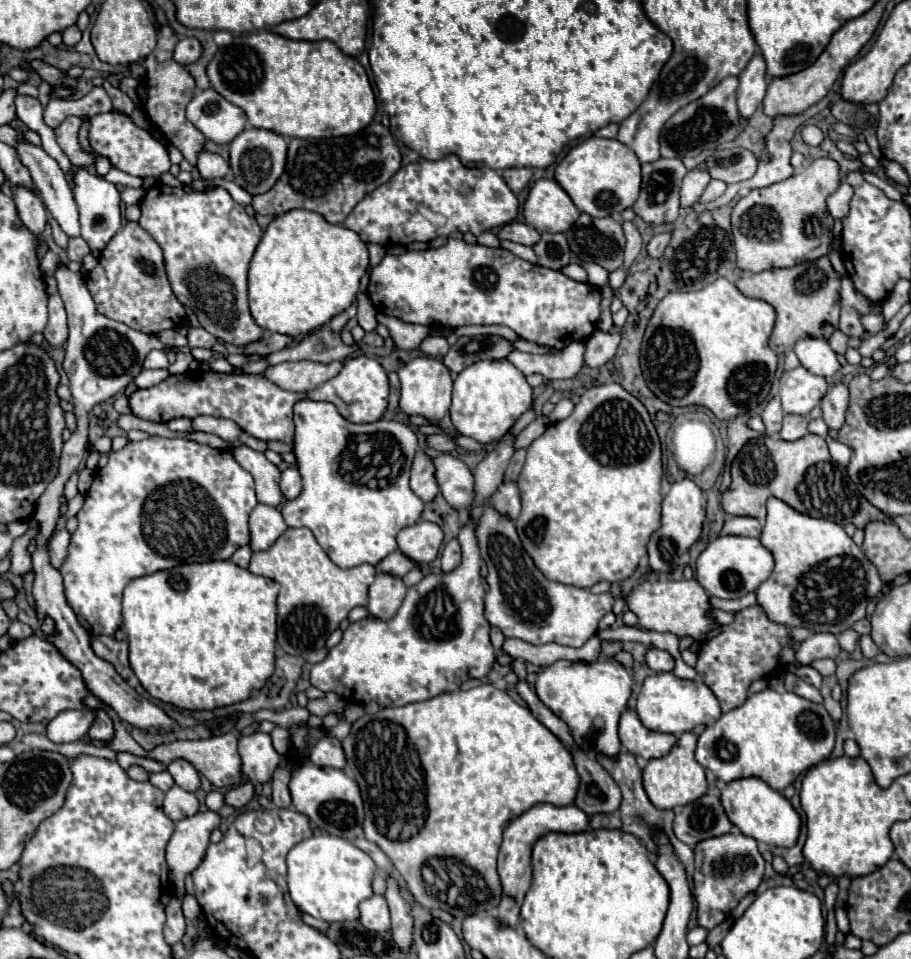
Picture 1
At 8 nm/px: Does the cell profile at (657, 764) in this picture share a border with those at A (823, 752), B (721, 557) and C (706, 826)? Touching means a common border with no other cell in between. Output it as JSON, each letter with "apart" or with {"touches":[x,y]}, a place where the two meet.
{"A":{"touches":[695,756]},"B":"apart","C":{"touches":[692,801]}}

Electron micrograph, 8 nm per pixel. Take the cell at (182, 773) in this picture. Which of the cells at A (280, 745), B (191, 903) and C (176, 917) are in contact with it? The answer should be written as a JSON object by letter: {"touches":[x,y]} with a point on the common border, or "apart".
{"A":"apart","B":"apart","C":"apart"}

